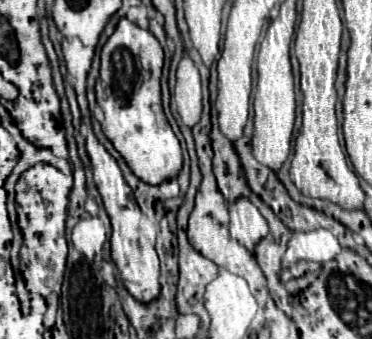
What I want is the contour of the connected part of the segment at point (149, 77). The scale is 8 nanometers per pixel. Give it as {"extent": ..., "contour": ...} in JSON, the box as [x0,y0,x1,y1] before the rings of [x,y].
{"extent":[96,18,182,186],"contour":[[[122,18],[116,26],[116,32],[104,44],[100,58],[102,58],[102,66],[100,66],[100,78],[96,82],[96,102],[104,110],[102,132],[112,142],[112,146],[120,152],[120,156],[126,160],[128,168],[142,182],[158,186],[166,180],[176,178],[178,172],[182,170],[182,148],[162,112],[160,79],[164,52],[162,52],[160,42],[154,38],[152,32],[138,28],[128,18]]]}

